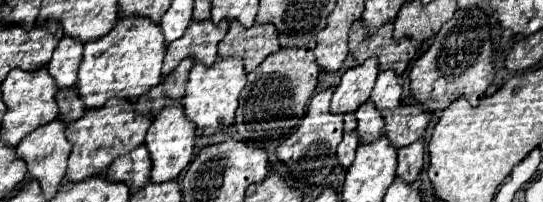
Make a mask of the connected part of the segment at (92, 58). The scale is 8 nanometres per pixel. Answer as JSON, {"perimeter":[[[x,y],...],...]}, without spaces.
{"perimeter":[[[148,18],[118,20],[118,24],[106,36],[84,44],[76,90],[86,110],[102,108],[110,98],[124,98],[134,102],[136,98],[144,96],[144,92],[160,84],[160,68],[164,54],[164,36],[158,24]]]}

